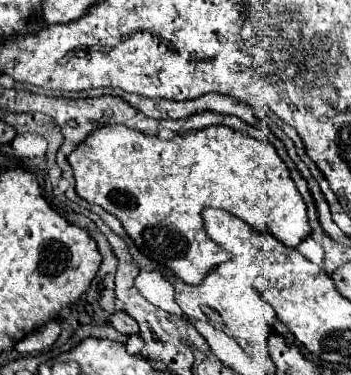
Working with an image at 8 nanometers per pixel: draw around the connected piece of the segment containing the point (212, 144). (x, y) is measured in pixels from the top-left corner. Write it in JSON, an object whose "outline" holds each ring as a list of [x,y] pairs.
{"outline":[[[120,124],[102,126],[72,152],[68,162],[76,178],[76,194],[88,204],[98,204],[122,220],[124,230],[136,242],[140,252],[154,262],[160,262],[160,266],[166,266],[186,284],[200,284],[210,270],[216,272],[216,266],[229,260],[229,253],[212,242],[202,228],[202,210],[206,206],[238,214],[238,218],[252,228],[272,232],[288,248],[296,248],[312,232],[304,200],[300,198],[286,164],[276,154],[276,148],[268,140],[240,134],[228,126],[210,126],[198,132],[178,134],[172,140],[160,140],[158,136],[148,136]]]}

